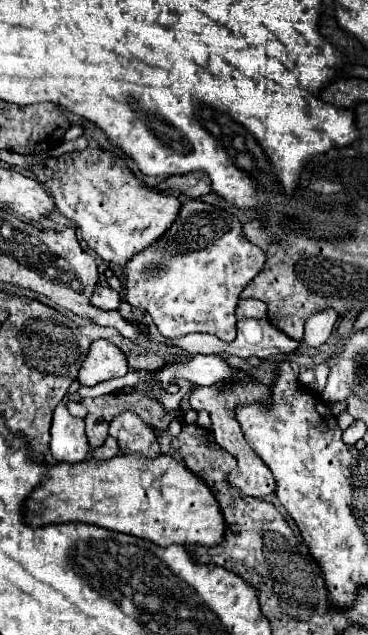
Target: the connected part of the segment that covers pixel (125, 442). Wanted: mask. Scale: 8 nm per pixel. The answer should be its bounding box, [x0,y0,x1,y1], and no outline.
[110,411,160,457]

